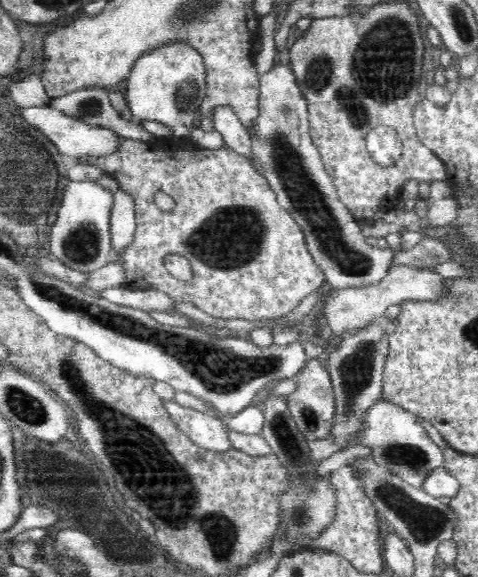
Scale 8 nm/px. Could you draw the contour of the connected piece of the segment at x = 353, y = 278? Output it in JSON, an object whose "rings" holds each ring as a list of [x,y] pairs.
{"rings":[[[275,65],[260,76],[259,117],[251,123],[249,137],[253,148],[253,159],[259,168],[259,173],[269,182],[269,188],[275,192],[277,202],[285,208],[304,232],[305,245],[313,260],[321,266],[325,274],[326,288],[368,288],[380,283],[388,274],[391,260],[396,251],[391,248],[379,248],[365,242],[361,233],[362,223],[343,205],[334,189],[332,179],[324,170],[318,151],[310,139],[310,121],[308,118],[308,103],[298,86],[297,78],[289,65]]]}

